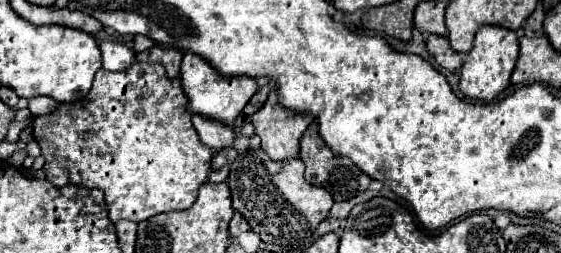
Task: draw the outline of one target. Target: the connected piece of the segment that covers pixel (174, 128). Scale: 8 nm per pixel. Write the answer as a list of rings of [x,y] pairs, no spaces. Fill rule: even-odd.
[[[135,62],[123,72],[101,68],[83,102],[59,104],[51,114],[35,116],[33,138],[41,146],[47,180],[57,188],[75,184],[103,190],[109,220],[113,224],[119,220],[141,222],[161,212],[191,208],[199,186],[211,172],[213,150],[201,144],[191,124],[185,92],[181,92],[181,80],[169,78],[165,66],[157,62]]]

